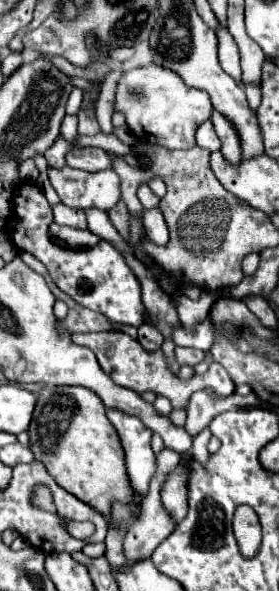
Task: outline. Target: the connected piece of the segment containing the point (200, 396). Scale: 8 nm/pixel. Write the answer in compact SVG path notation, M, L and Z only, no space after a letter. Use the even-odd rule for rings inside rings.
M205 391L201 393L193 393L193 397L189 399L189 409L187 409L187 423L185 423L185 431L191 437L197 437L199 431L203 431L213 417L221 415L223 411L239 411L249 406L260 408L263 406L262 401L253 392L247 396L233 395L233 397L215 397L209 395Z

